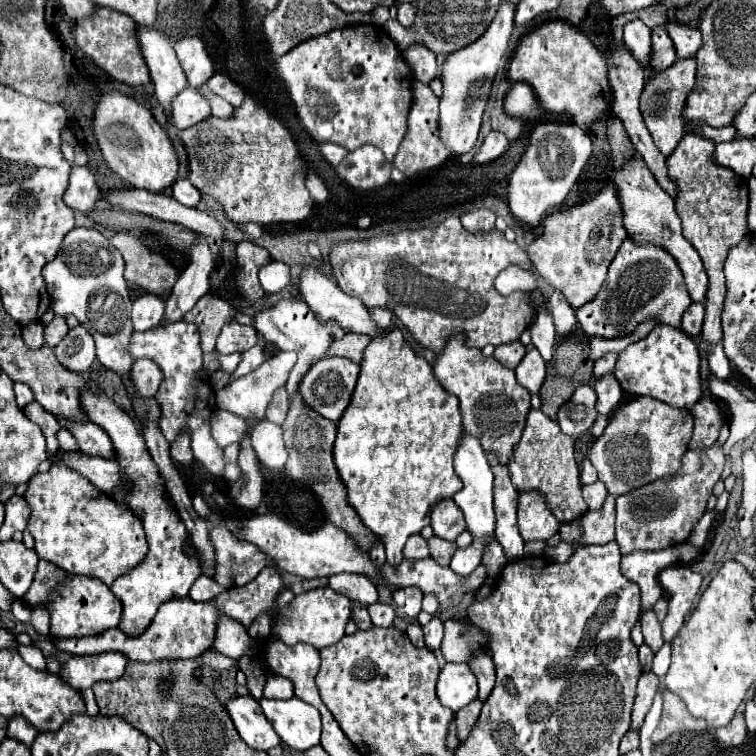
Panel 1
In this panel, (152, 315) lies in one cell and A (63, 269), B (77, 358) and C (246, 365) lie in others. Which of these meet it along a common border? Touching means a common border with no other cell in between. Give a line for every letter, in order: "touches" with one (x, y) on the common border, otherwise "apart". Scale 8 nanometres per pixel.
A: touches (130, 317)
B: apart
C: apart

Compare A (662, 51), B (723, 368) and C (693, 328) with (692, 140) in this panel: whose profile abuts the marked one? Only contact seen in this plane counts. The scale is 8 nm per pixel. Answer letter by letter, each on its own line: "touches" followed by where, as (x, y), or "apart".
A: apart
B: touches (712, 343)
C: touches (703, 318)

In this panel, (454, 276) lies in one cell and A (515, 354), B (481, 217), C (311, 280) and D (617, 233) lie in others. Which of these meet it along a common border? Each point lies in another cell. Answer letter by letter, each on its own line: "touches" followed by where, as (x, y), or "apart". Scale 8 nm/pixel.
A: touches (507, 343)
B: touches (472, 232)
C: touches (350, 294)
D: touches (529, 257)

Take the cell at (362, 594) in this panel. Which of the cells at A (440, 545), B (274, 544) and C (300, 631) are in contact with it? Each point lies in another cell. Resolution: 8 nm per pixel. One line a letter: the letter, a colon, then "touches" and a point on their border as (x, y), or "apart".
A: apart
B: touches (354, 573)
C: touches (340, 593)

